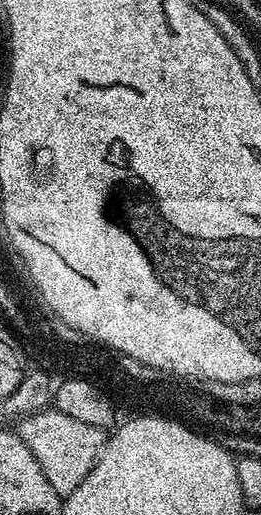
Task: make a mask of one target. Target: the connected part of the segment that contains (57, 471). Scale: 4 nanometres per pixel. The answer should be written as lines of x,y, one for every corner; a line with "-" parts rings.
46,408
37,414
27,415
20,419
19,426
23,444
27,444
27,448
31,448
31,456
39,460
39,468
43,468
43,476
47,476
51,488
55,488
55,492
62,496
75,492
75,488
83,484
87,472
91,472
107,441
106,431
91,424
82,424
67,416
67,412
59,412
56,408

